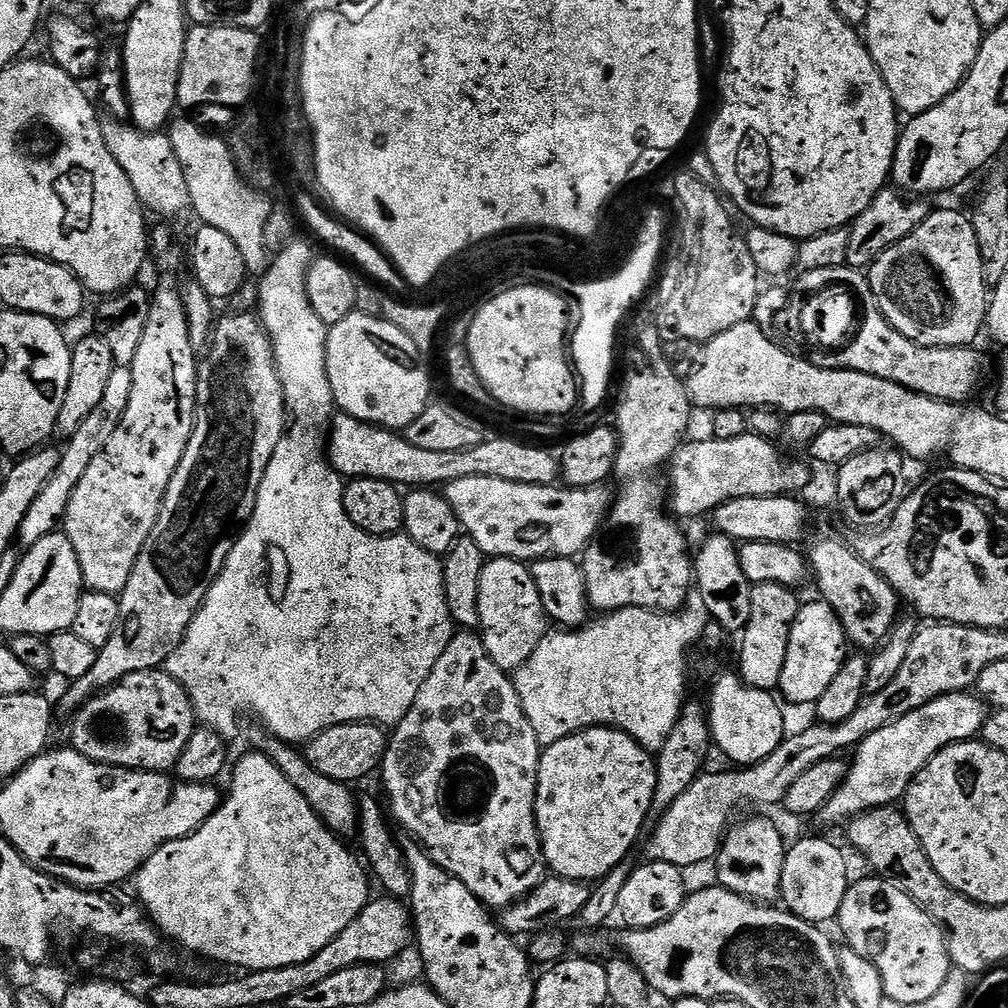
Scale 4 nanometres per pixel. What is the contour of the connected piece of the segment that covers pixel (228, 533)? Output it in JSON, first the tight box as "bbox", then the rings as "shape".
{"bbox":[58,312,286,714],"shape":[[[236,312],[233,316],[224,316],[221,320],[219,317],[215,321],[210,343],[207,345],[206,351],[208,353],[205,356],[203,353],[196,369],[196,417],[194,418],[192,433],[190,434],[190,446],[186,446],[186,454],[182,454],[182,462],[178,466],[174,478],[170,478],[170,486],[164,495],[164,501],[160,507],[156,525],[150,534],[150,538],[146,538],[146,546],[142,550],[142,554],[138,554],[138,562],[134,562],[134,570],[130,574],[130,582],[126,582],[123,592],[118,597],[120,601],[118,626],[114,626],[114,634],[110,638],[110,642],[106,642],[106,646],[98,649],[94,667],[82,678],[71,681],[67,685],[68,689],[65,690],[60,704],[58,700],[59,711],[61,708],[62,711],[68,712],[67,714],[75,714],[93,696],[103,694],[108,689],[117,687],[122,678],[126,678],[130,674],[149,672],[152,668],[160,668],[167,665],[170,654],[174,654],[174,650],[178,650],[178,646],[184,641],[184,636],[188,632],[190,622],[195,618],[197,610],[204,605],[206,594],[210,590],[212,583],[218,578],[218,574],[222,570],[230,550],[234,550],[236,539],[248,527],[248,519],[254,514],[254,506],[258,498],[258,486],[262,486],[262,474],[266,474],[266,466],[270,466],[270,458],[274,454],[274,450],[278,450],[278,442],[284,437],[286,431],[284,391],[282,390],[282,382],[278,378],[276,363],[272,357],[272,339],[264,331],[264,325],[261,324],[259,315],[252,313],[251,316],[248,312]]]}

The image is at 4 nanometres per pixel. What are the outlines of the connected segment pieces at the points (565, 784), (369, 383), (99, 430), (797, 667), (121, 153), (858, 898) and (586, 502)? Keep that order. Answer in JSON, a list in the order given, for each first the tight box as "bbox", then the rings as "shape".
[{"bbox":[536,728,656,882],"shape":[[[585,728],[583,732],[575,732],[573,736],[562,738],[558,742],[547,745],[540,753],[540,769],[538,770],[538,786],[536,787],[536,825],[540,831],[540,845],[544,851],[544,863],[555,875],[567,880],[595,882],[608,876],[614,866],[625,863],[629,859],[628,851],[636,844],[640,831],[646,828],[649,812],[652,811],[654,786],[656,785],[656,762],[653,753],[647,752],[634,738],[616,728]]]},{"bbox":[326,311,432,430],"shape":[[[358,311],[351,312],[346,318],[342,318],[342,322],[331,325],[328,329],[328,345],[326,346],[326,370],[330,378],[330,386],[332,387],[332,399],[335,407],[339,409],[343,415],[353,416],[359,420],[364,420],[368,424],[378,424],[381,428],[389,430],[403,430],[410,426],[410,422],[414,422],[414,418],[418,418],[418,414],[422,414],[422,410],[428,407],[432,392],[432,380],[428,377],[428,368],[424,365],[425,357],[418,350],[418,346],[414,346],[414,342],[410,338],[406,338],[406,334],[402,334],[402,330],[398,330],[398,326],[394,326],[388,320],[379,316],[368,317]]]},{"bbox":[18,367,131,549],"shape":[[[116,367],[114,374],[110,374],[110,383],[106,385],[106,391],[99,406],[86,417],[86,422],[82,422],[82,426],[78,426],[76,433],[65,443],[68,445],[63,445],[58,470],[54,470],[50,482],[46,482],[42,494],[38,494],[38,498],[34,498],[26,518],[22,518],[18,537],[21,549],[33,548],[38,542],[42,542],[42,538],[46,538],[51,532],[57,531],[61,527],[66,514],[66,506],[70,506],[70,494],[74,494],[78,482],[82,482],[82,477],[86,474],[90,462],[94,462],[94,458],[98,458],[98,454],[102,454],[106,442],[110,442],[114,430],[118,430],[118,422],[122,422],[122,414],[126,414],[126,406],[130,406],[131,385],[131,367]]]},{"bbox":[778,600,848,706],"shape":[[[823,600],[803,603],[795,616],[790,642],[787,643],[786,662],[778,689],[781,697],[798,706],[815,705],[846,661],[846,646],[848,639],[835,610]]]},{"bbox":[100,118,191,220],"shape":[[[115,118],[101,119],[100,129],[106,150],[114,154],[114,162],[122,166],[126,178],[130,178],[130,186],[140,193],[140,202],[151,215],[153,212],[172,220],[191,209],[190,186],[186,186],[182,162],[178,162],[178,154],[174,154],[171,135],[163,131],[143,133],[131,123]]]},{"bbox":[838,878,954,1006],"shape":[[[883,878],[860,880],[849,887],[846,898],[842,898],[838,925],[844,935],[843,943],[853,948],[862,958],[874,962],[878,974],[882,974],[882,986],[887,999],[902,1002],[906,1006],[914,1006],[918,1002],[930,1002],[938,990],[942,990],[942,982],[952,971],[954,965],[948,953],[948,943],[944,937],[944,929],[936,923],[923,906],[910,894],[906,894],[896,884]]]},{"bbox":[446,478,610,562],"shape":[[[458,478],[446,486],[446,495],[461,529],[479,546],[485,557],[505,556],[511,560],[531,562],[546,556],[576,558],[597,539],[608,515],[610,492],[607,487],[569,488],[546,484],[519,484],[502,478]]]}]

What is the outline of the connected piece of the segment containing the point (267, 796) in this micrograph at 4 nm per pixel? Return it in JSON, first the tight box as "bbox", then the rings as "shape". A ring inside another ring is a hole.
{"bbox":[134,750,370,972],"shape":[[[255,750],[249,753],[249,756],[244,756],[237,762],[236,769],[234,769],[235,764],[231,769],[232,785],[229,786],[228,792],[226,788],[226,795],[220,801],[220,809],[196,832],[156,848],[154,854],[150,854],[147,862],[136,872],[134,885],[136,884],[137,892],[135,895],[139,903],[144,905],[148,919],[173,945],[181,949],[184,947],[186,951],[192,952],[188,954],[195,954],[208,962],[217,960],[220,964],[233,964],[236,970],[257,972],[274,970],[282,966],[294,966],[298,962],[306,962],[314,958],[314,954],[318,954],[322,946],[330,946],[330,942],[334,942],[334,938],[338,938],[338,934],[342,934],[342,930],[346,930],[346,926],[354,922],[357,914],[367,906],[370,893],[368,893],[369,877],[366,875],[365,865],[356,861],[355,854],[344,845],[347,843],[325,826],[318,813],[310,806],[310,802],[306,802],[306,798],[292,785],[290,778],[286,778],[286,774],[282,774],[282,770],[274,766],[269,756]]]}

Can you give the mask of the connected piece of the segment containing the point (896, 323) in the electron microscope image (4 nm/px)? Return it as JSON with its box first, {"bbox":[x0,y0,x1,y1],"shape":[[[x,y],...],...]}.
{"bbox":[867,208,990,348],"shape":[[[944,208],[941,212],[929,211],[928,217],[902,242],[890,246],[872,267],[867,269],[868,285],[876,299],[880,312],[898,334],[910,338],[910,342],[927,348],[962,348],[975,345],[976,335],[985,327],[988,319],[990,286],[982,274],[982,256],[978,254],[978,238],[974,238],[974,226],[967,215]]]}

